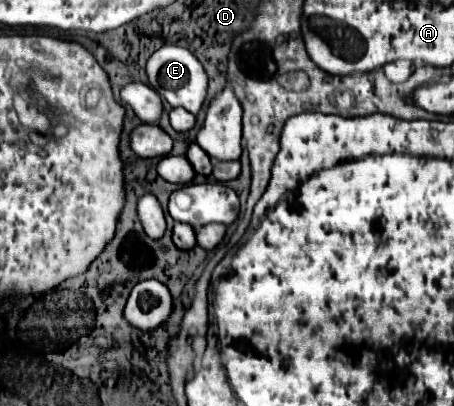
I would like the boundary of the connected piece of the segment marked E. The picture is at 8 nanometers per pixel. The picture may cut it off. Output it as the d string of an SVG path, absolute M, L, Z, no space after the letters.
M164 46L152 54L152 58L146 64L146 74L150 80L150 86L172 106L182 106L192 114L198 114L208 90L208 74L198 62L196 56L190 54L190 50L180 46Z

